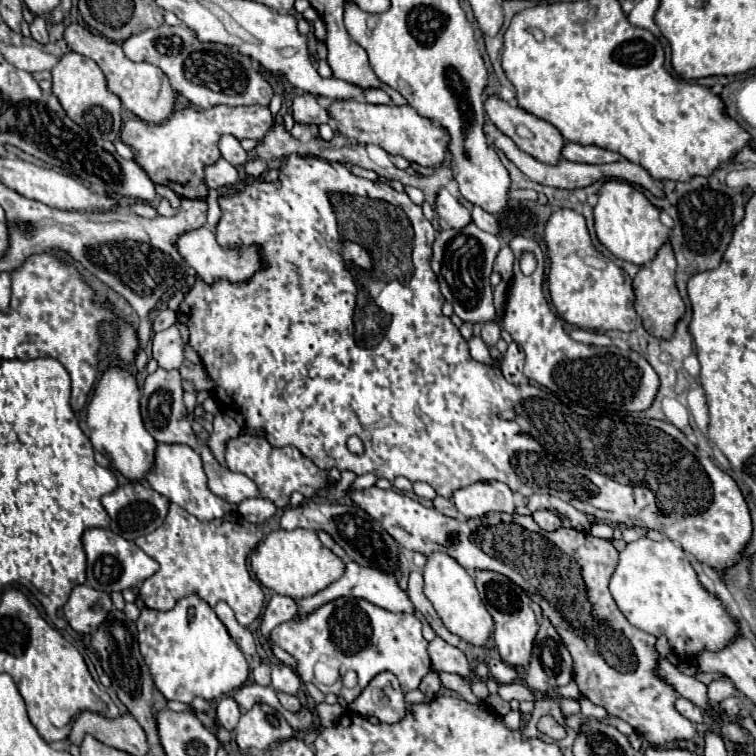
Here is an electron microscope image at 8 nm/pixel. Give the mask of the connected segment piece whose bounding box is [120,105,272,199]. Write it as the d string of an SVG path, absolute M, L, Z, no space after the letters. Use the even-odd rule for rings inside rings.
M216 105L212 109L180 109L170 115L164 123L146 123L138 117L128 119L122 125L120 139L132 147L136 153L138 165L148 173L154 183L186 185L182 189L182 197L188 199L204 199L208 195L208 187L204 183L204 165L214 163L220 157L218 139L224 133L232 133L238 139L246 137L262 137L266 129L272 125L272 113L268 107L252 105L252 107L228 107Z

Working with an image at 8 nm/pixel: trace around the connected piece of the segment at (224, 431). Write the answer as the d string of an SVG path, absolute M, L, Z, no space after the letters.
M216 413L214 415L214 423L212 425L214 425L214 429L212 429L206 445L212 451L212 455L216 457L216 461L222 463L222 466L226 466L226 443L232 437L238 437L240 435L240 427L238 427L238 423L234 419L230 419L228 415L222 415L222 413Z

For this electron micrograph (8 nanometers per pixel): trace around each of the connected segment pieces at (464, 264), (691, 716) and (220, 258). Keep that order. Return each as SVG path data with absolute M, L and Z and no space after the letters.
M474 223L466 225L466 229L444 229L438 233L432 247L432 271L438 277L440 291L446 301L454 305L454 313L462 321L484 323L496 319L494 303L492 303L492 287L490 273L492 263L500 251L498 237L478 229Z
M680 697L680 699L676 701L676 709L678 709L680 715L684 715L684 717L686 717L688 721L692 721L692 723L702 723L702 721L704 721L702 709L700 709L698 705L694 705L692 701L684 699L684 697Z
M200 227L200 229L194 229L194 231L186 231L182 235L178 235L178 239L174 241L174 247L176 251L184 257L184 261L196 269L196 273L206 281L216 281L216 279L228 279L228 281L246 281L250 279L260 267L262 267L262 261L258 257L258 251L254 247L246 249L222 249L218 243L216 243L216 237L214 233L208 229L208 227Z

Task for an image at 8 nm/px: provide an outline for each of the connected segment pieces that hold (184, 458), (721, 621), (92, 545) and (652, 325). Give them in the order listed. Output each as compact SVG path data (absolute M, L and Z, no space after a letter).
M158 443L154 453L152 469L148 469L144 481L164 497L168 497L172 503L178 503L182 509L192 513L200 521L212 521L216 517L224 517L234 511L234 505L224 501L222 497L214 495L206 485L206 473L202 469L200 455L188 447L178 443Z
M642 537L628 543L610 579L610 593L634 627L656 637L666 635L674 653L684 655L688 663L694 663L702 649L722 649L738 633L734 617L720 599L700 585L688 555L670 539L652 541Z
M102 527L86 529L82 543L88 557L86 583L94 589L102 589L104 593L132 589L140 585L142 581L146 581L148 577L152 577L160 569L160 565L152 557L148 557L140 547L136 547L136 543L126 541L124 537L112 533L110 529L102 529Z
M666 243L658 255L654 257L654 261L646 263L638 275L634 277L634 293L636 293L636 313L642 317L644 329L658 339L672 339L676 333L676 323L684 317L686 313L686 305L682 301L682 297L678 295L676 283L674 283L674 271L676 271L676 259L672 253L670 243Z

